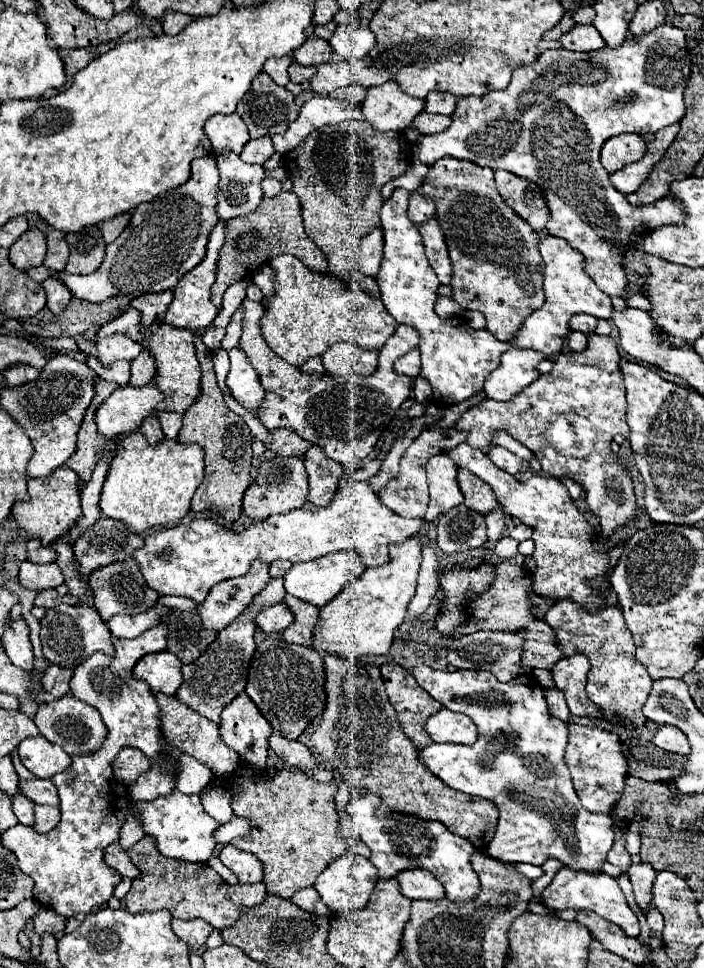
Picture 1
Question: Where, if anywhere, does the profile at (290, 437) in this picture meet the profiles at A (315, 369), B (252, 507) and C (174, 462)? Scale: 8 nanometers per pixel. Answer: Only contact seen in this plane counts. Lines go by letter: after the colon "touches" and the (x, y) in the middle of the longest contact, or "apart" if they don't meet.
A: apart
B: touches (287, 456)
C: apart

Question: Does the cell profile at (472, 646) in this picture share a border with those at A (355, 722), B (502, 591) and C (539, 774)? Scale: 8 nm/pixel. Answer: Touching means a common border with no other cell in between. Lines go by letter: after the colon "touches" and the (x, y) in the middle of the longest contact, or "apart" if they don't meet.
A: apart
B: touches (487, 630)
C: touches (490, 672)

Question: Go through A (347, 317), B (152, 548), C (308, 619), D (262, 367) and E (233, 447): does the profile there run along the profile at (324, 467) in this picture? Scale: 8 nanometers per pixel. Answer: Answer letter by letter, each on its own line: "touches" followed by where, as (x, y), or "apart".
A: apart
B: touches (324, 505)
C: apart
D: touches (328, 455)
E: apart

